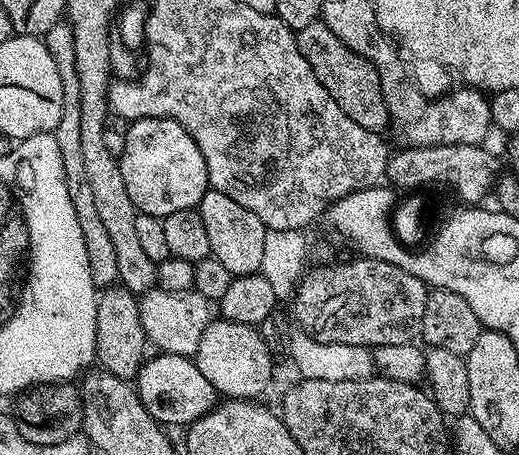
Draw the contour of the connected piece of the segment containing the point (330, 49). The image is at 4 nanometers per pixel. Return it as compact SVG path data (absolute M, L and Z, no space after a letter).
M320 22L303 26L303 30L295 35L299 54L307 58L307 66L311 66L311 70L315 70L315 78L323 82L323 90L327 90L327 94L339 102L339 110L343 110L351 122L363 126L363 130L384 133L384 128L386 131L390 127L389 111L387 102L383 102L383 86L379 82L375 66L371 66L367 58L355 54L351 46L343 46L343 42L339 42L339 38L335 38L335 34L331 34L331 30L327 30L327 26Z

